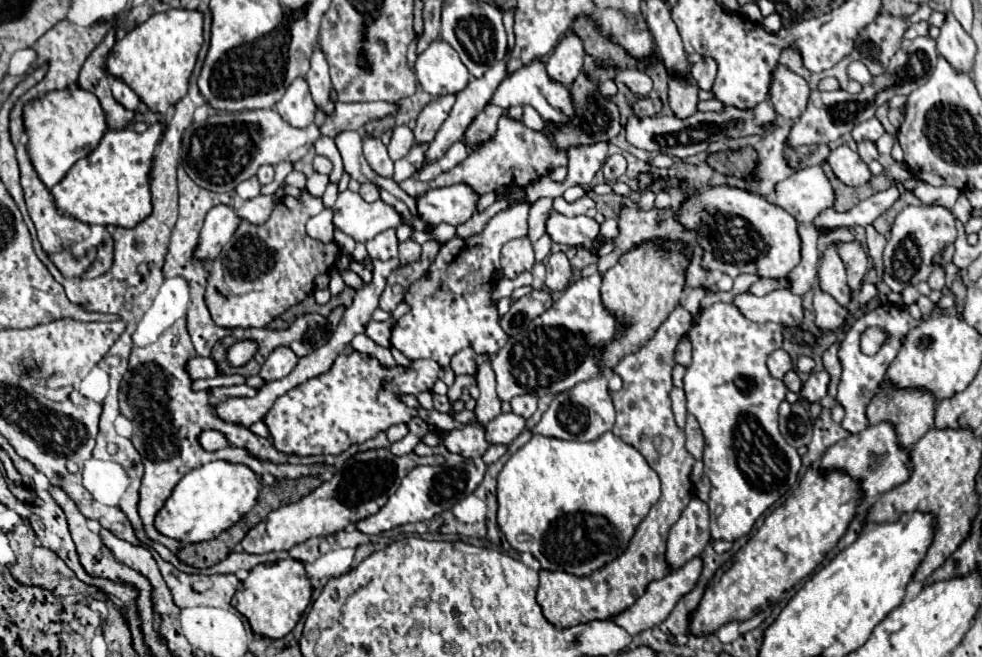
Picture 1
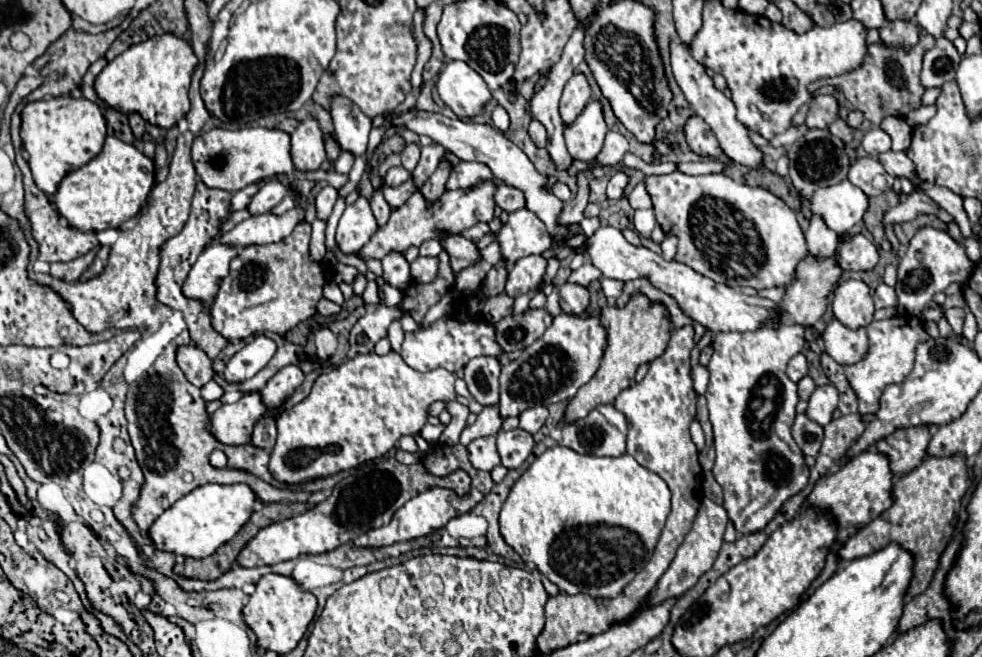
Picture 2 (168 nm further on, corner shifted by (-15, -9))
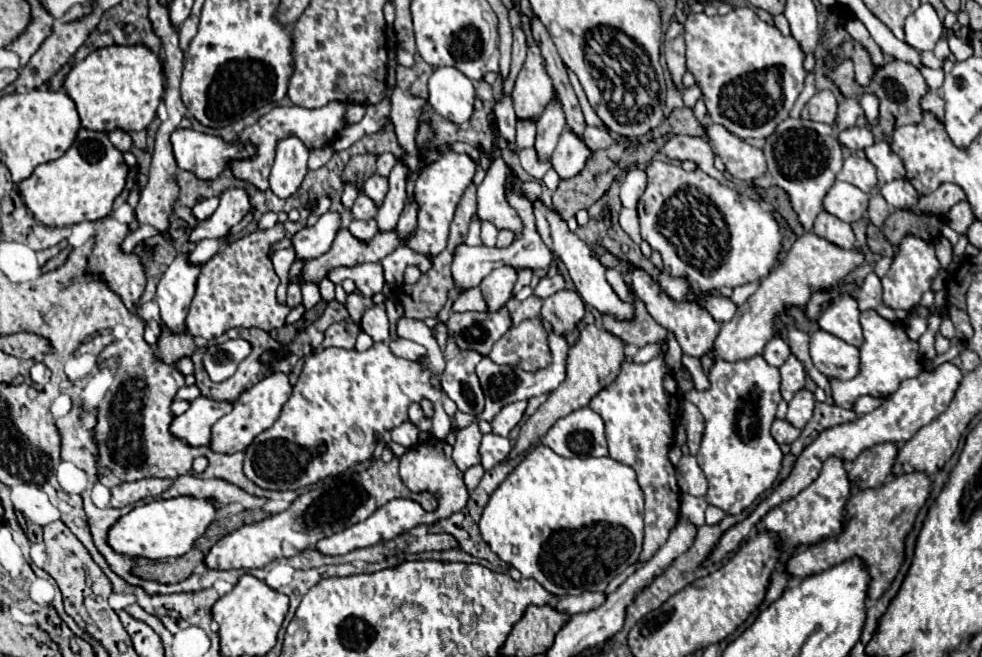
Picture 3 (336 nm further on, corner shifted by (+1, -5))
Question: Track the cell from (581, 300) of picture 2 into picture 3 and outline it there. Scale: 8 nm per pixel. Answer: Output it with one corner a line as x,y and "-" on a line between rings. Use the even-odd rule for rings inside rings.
560,290
542,302
542,318
550,322
554,334
566,336
584,318
584,302
572,290

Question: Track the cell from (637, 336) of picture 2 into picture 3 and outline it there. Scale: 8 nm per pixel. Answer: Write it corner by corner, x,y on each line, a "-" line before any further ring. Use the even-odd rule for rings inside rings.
586,326
580,332
580,338
574,344
574,348
570,348
570,352
568,352
564,382
556,390
552,390
548,400
522,424
516,444
510,452
510,458
524,454
530,446
538,444
538,440
548,432
548,428
558,418
564,418
578,408
584,408
590,402
590,398
594,398
600,390
604,390
608,384
614,382
616,374
620,372
622,362
624,362
624,342
620,342
620,338
608,334
606,330
600,330
598,326

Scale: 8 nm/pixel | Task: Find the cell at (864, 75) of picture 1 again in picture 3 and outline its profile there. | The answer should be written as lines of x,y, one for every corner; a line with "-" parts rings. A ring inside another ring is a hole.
934,92
926,94
926,96
924,96
924,102
922,102
924,110
930,112
930,114
934,114
940,122
942,122
942,118
944,118
944,104
944,100
942,100
938,94
934,94

